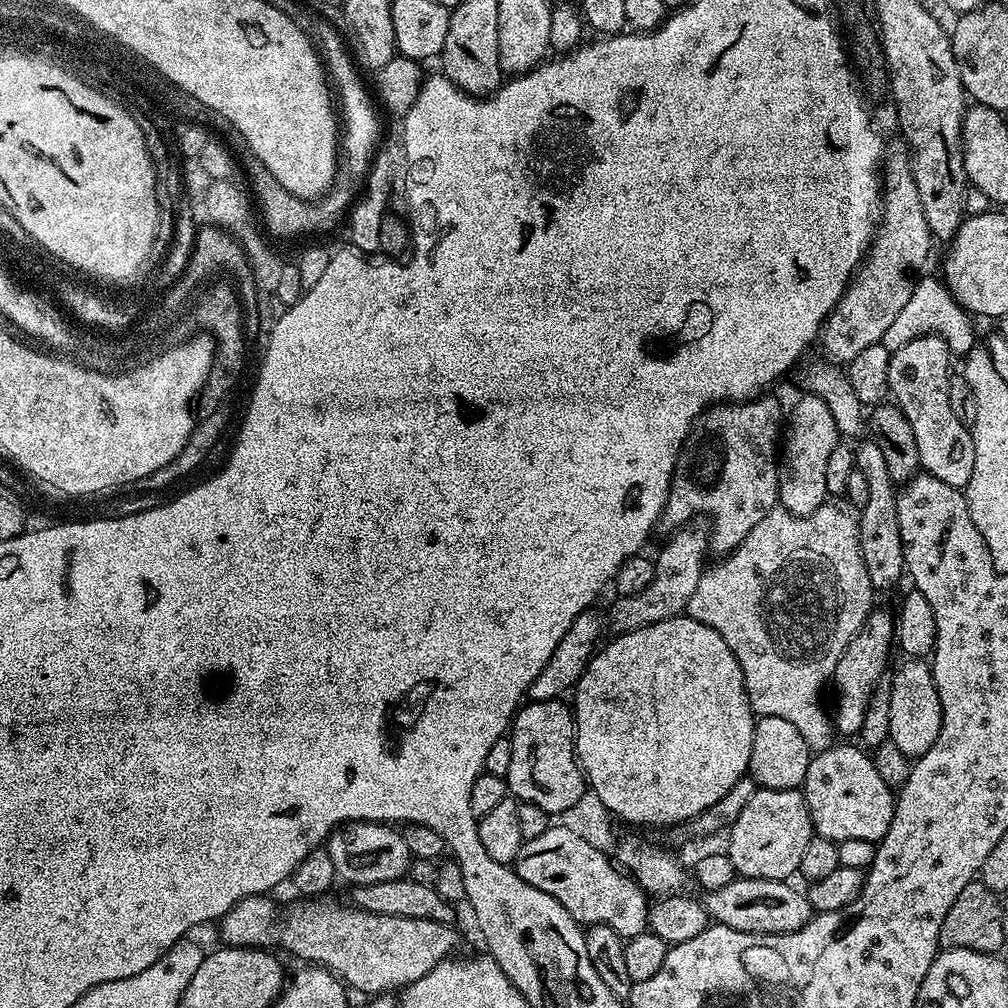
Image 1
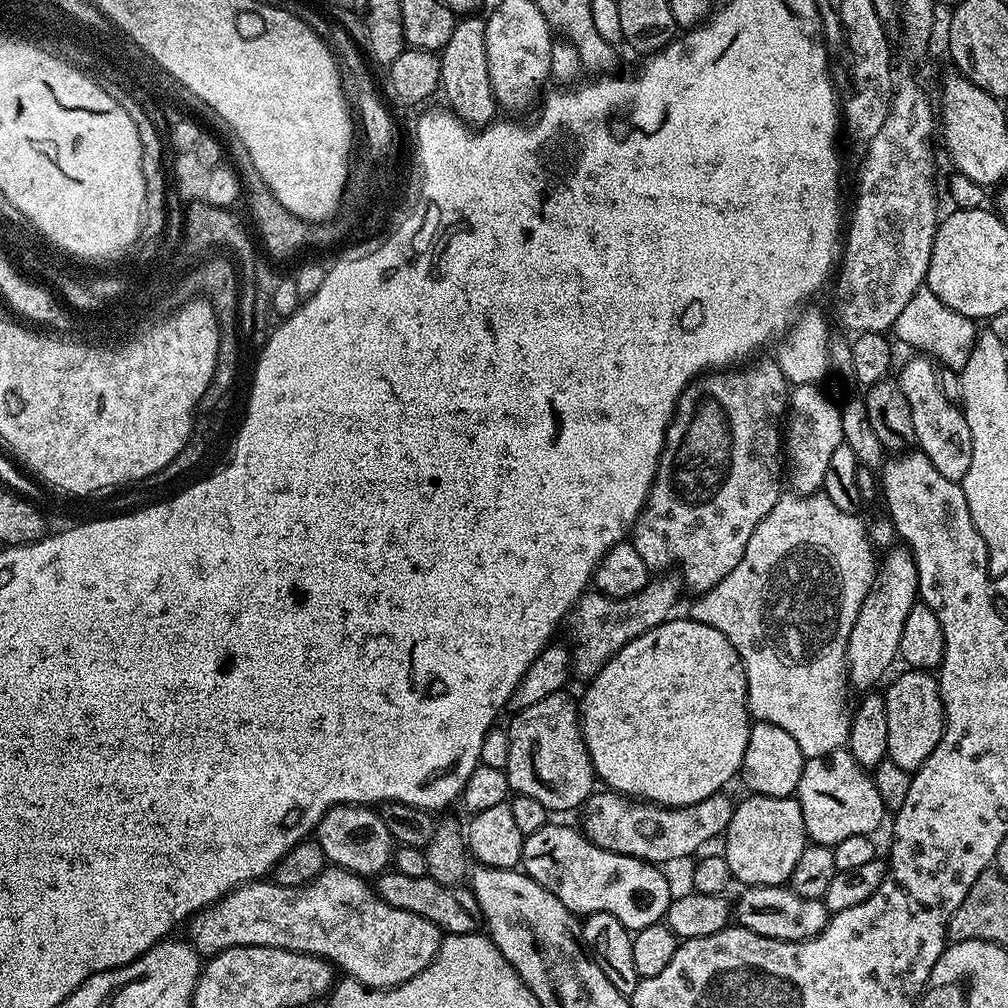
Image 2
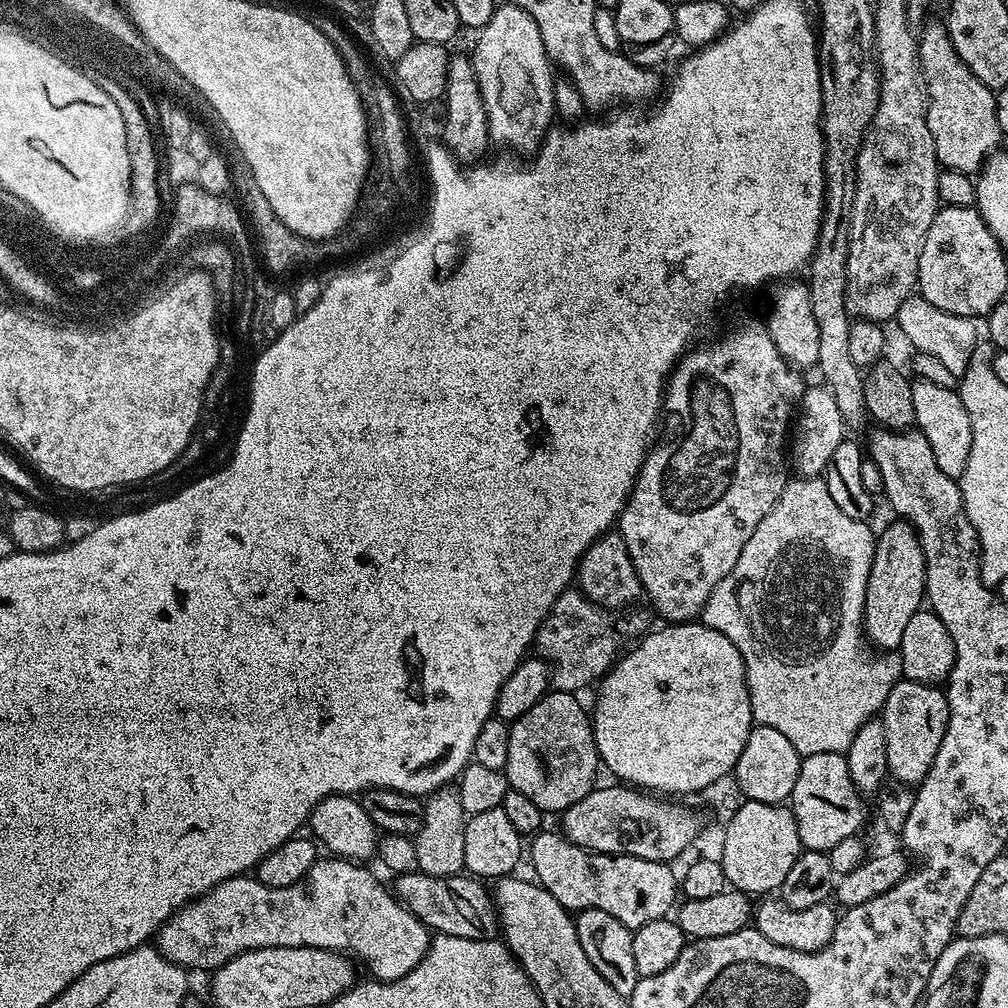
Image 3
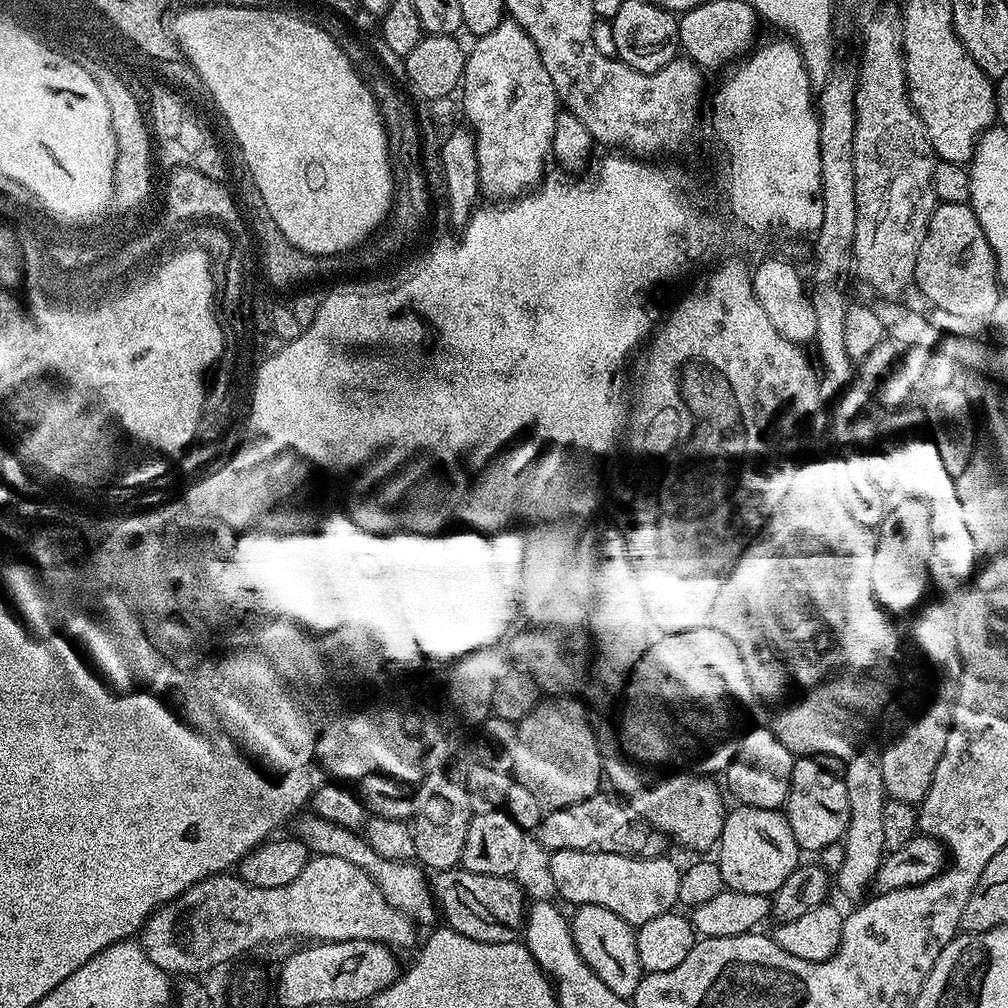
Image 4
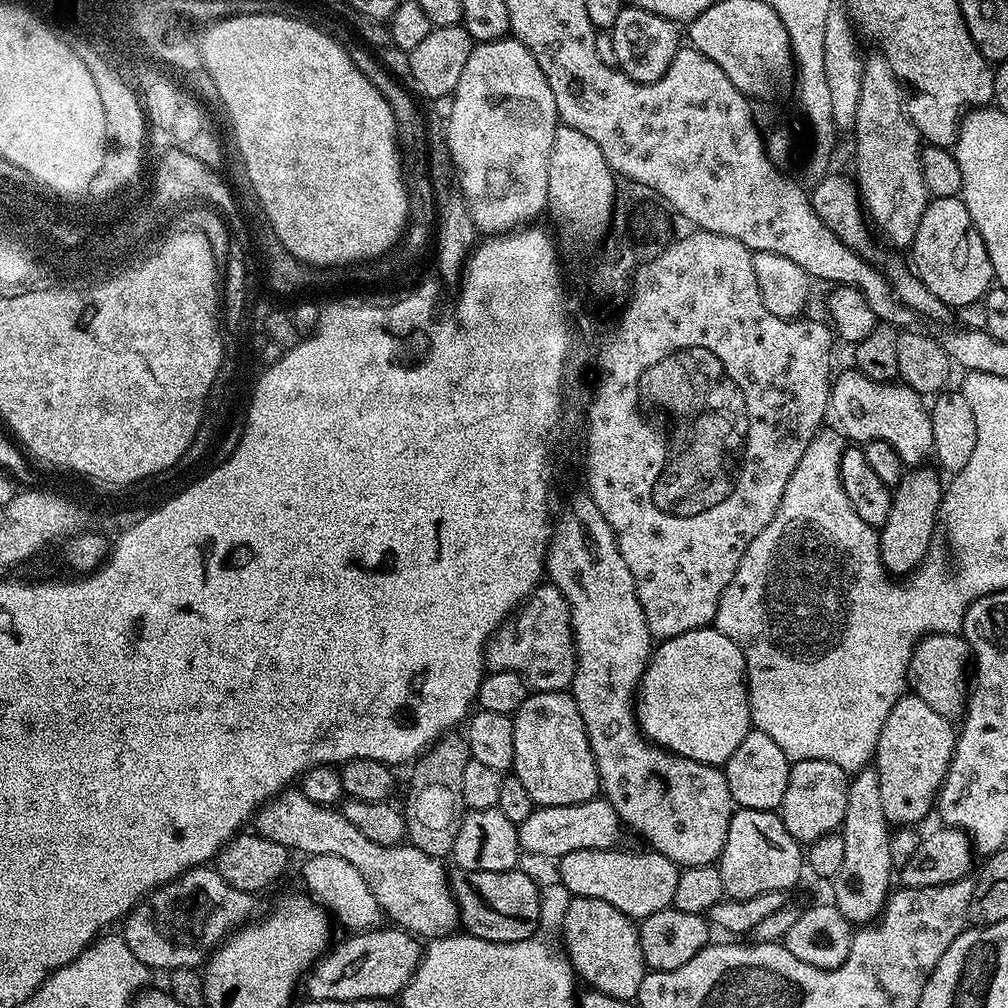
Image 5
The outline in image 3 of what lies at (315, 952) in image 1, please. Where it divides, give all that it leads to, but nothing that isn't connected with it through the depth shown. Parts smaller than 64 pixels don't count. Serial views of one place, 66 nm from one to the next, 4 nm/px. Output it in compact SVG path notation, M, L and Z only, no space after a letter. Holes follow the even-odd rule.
M339 858L317 859L316 865L310 869L308 875L304 879L299 880L294 886L286 886L285 888L271 888L262 882L258 882L251 875L235 876L226 882L222 882L218 886L214 886L204 896L186 904L177 910L169 920L160 927L160 931L154 937L155 947L160 949L160 953L170 962L180 965L185 970L193 970L192 968L208 968L207 970L215 970L220 968L226 962L230 962L230 958L234 958L243 952L249 952L255 948L329 948L331 952L351 953L353 957L361 965L372 971L371 975L375 979L383 982L385 980L397 980L406 974L410 974L410 970L414 970L414 966L418 966L422 962L422 958L426 954L430 943L430 930L424 923L418 919L410 910L406 910L403 904L392 895L387 887L380 885L380 880L374 873L360 862L350 860L341 860Z

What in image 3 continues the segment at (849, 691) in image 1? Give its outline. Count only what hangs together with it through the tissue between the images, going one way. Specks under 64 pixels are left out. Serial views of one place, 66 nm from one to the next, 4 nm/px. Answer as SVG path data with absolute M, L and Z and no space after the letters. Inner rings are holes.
M896 518L893 521L893 524L886 525L876 536L876 553L872 556L864 599L862 627L867 643L873 649L876 647L876 650L899 649L906 622L910 622L910 618L921 611L926 600L926 558L918 534L907 520Z

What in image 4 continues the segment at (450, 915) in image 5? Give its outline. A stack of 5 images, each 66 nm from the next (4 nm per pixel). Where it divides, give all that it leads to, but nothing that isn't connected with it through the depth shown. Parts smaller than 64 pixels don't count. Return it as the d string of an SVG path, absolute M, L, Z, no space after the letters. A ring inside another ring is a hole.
M311 814L304 815L295 821L295 824L297 823L295 835L308 847L309 853L330 858L343 858L353 866L358 866L358 870L366 870L366 874L370 874L378 890L382 890L382 898L386 898L386 902L390 902L394 910L398 910L403 916L407 916L409 920L420 926L437 923L435 922L438 920L436 899L432 896L429 877L419 863L390 861L379 857L364 840L363 835L357 831L334 826L332 822L326 822Z

